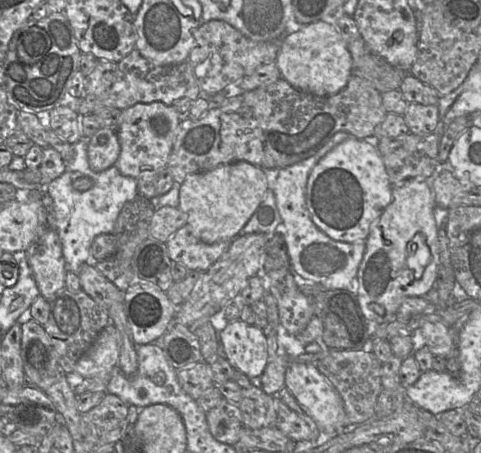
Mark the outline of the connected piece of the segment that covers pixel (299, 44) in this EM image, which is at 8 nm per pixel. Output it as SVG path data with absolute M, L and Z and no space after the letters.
M318 21L282 37L282 46L275 59L281 78L293 87L315 96L331 96L344 89L353 74L352 58L338 29Z

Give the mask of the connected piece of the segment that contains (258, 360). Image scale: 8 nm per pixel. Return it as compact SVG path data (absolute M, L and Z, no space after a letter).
M237 319L228 322L220 336L223 355L231 366L257 383L269 362L263 330Z

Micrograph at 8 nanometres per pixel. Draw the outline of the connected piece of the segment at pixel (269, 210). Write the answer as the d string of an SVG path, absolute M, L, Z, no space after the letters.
M267 189L264 198L240 234L273 234L282 223L273 190Z

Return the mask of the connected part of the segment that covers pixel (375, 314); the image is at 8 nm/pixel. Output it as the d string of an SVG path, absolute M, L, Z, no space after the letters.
M426 178L410 179L393 187L391 203L372 225L366 239L365 253L357 272L358 301L365 319L378 324L393 322L398 308L406 298L426 297L433 288L439 266L439 229L434 218L435 207L434 192Z

